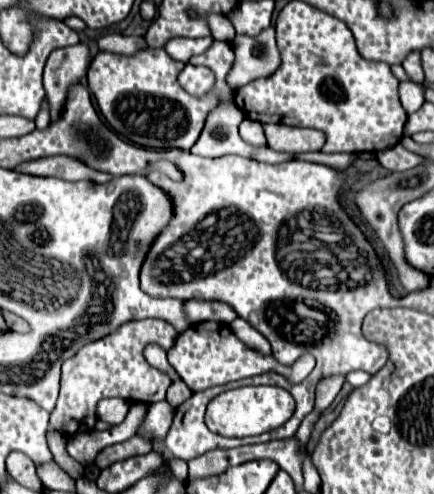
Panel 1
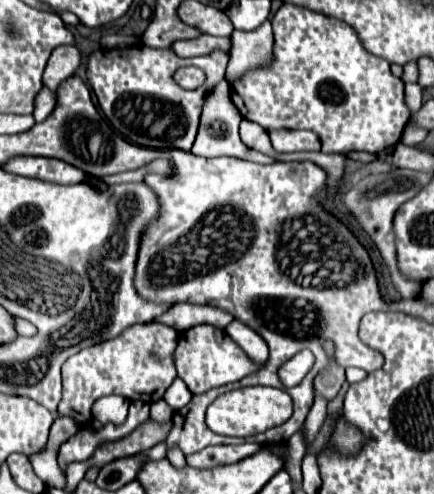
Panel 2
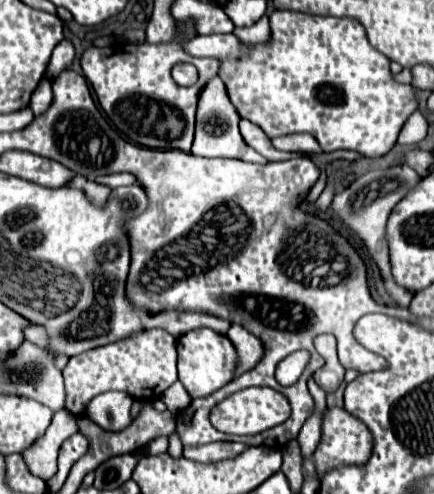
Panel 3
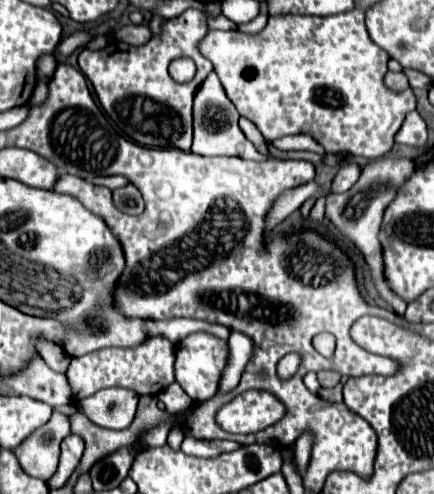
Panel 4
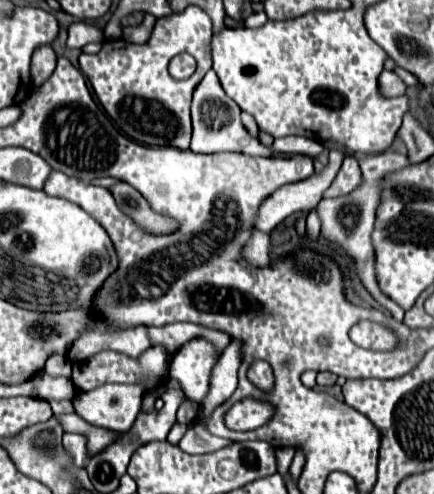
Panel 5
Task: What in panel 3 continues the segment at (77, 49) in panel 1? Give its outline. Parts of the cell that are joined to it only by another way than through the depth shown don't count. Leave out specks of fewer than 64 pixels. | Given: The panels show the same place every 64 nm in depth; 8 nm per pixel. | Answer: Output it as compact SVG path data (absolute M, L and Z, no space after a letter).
M62 40L54 52L52 52L52 58L50 58L50 68L48 68L48 74L46 78L48 80L54 80L62 70L68 70L70 64L74 62L74 46L70 40Z

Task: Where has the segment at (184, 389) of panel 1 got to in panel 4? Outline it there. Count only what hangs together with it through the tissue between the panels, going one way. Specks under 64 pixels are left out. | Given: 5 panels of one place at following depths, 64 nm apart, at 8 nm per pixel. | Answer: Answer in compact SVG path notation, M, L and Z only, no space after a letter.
M178 382L172 383L172 386L168 386L158 394L160 400L166 404L166 410L170 414L176 414L176 412L182 412L184 408L192 406L192 400L188 400L188 394L180 388Z

